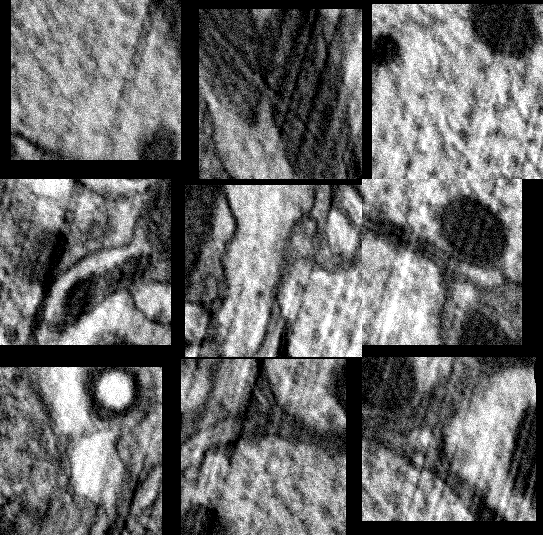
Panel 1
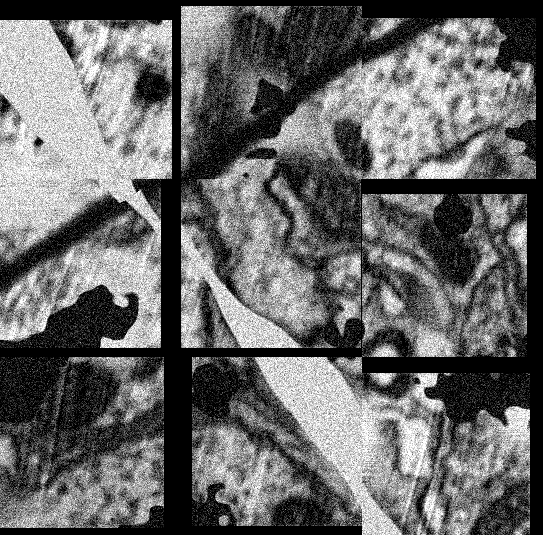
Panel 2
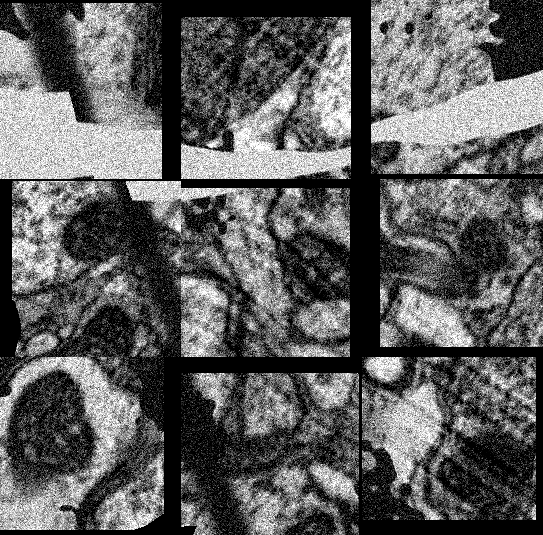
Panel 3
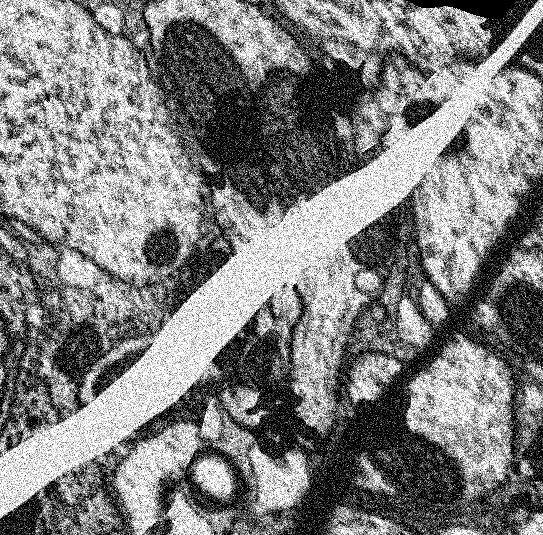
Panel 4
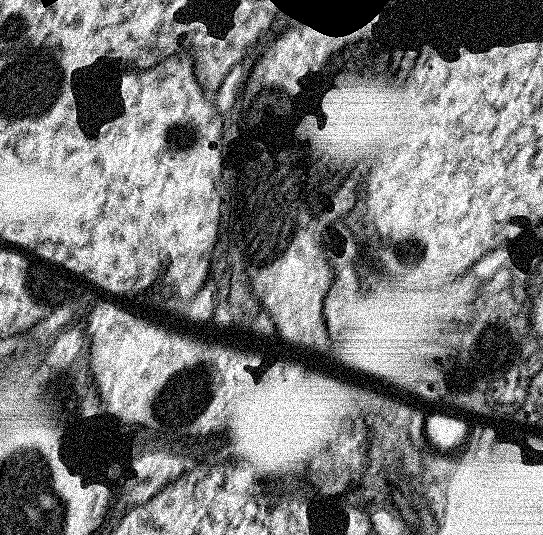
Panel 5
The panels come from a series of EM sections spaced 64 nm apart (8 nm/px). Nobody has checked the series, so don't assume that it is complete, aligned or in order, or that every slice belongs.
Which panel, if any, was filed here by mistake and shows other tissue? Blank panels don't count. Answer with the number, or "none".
none

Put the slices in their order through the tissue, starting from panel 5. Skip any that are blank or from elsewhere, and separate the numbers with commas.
5, 3, 4, 1, 2

